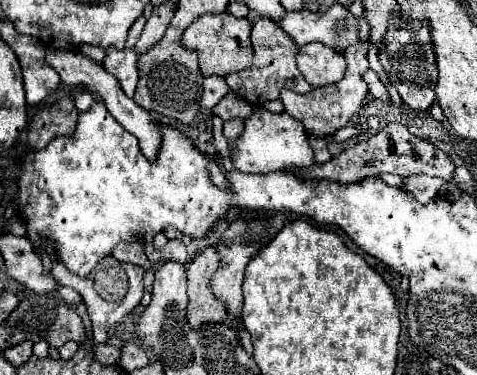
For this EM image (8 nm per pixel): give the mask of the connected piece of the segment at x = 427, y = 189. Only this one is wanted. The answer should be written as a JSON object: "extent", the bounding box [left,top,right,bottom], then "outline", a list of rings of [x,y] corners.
{"extent":[402,175,444,203],"outline":[[[414,175],[414,177],[406,177],[406,183],[402,185],[404,191],[412,193],[420,203],[428,203],[428,199],[432,199],[430,195],[436,195],[434,191],[440,191],[440,185],[444,183],[439,177],[430,177],[427,175]]]}

